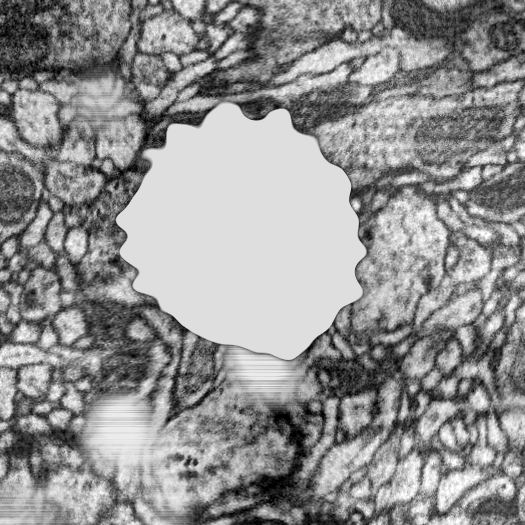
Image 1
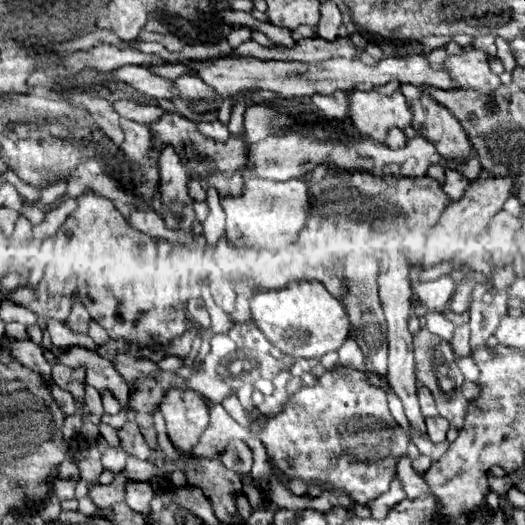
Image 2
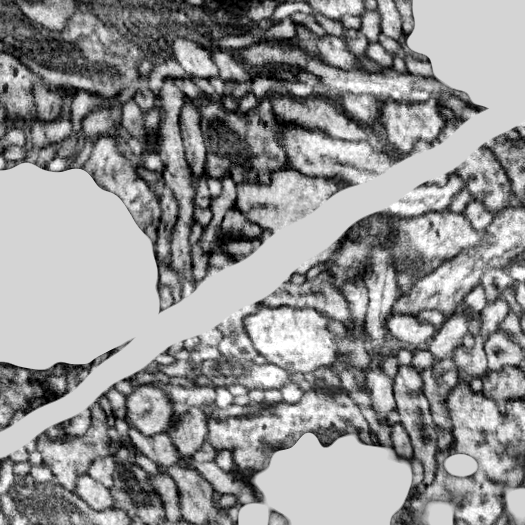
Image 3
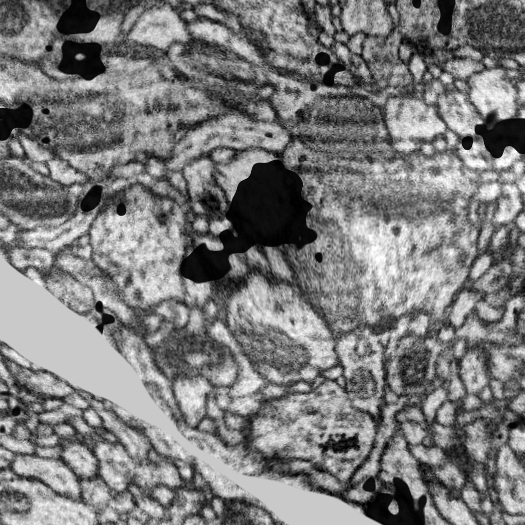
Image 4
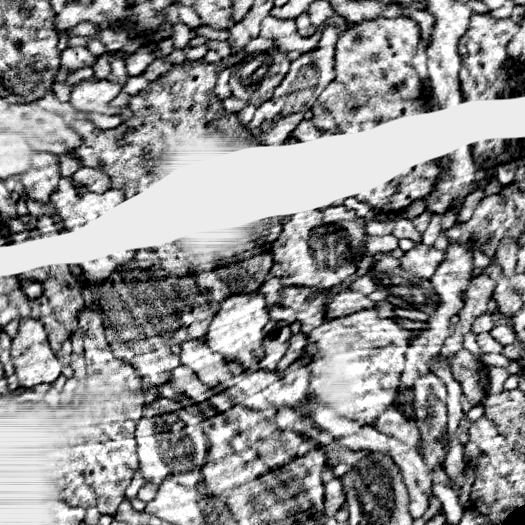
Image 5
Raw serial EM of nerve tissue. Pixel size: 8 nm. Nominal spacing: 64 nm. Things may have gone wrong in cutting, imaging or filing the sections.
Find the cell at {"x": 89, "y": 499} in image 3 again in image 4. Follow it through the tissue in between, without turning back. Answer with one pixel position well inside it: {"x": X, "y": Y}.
{"x": 57, "y": 473}

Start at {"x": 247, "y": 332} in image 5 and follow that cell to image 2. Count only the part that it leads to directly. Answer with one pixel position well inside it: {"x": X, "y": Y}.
{"x": 271, "y": 213}

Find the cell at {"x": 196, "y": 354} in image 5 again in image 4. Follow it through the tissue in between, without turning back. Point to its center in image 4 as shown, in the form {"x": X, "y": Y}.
{"x": 231, "y": 131}

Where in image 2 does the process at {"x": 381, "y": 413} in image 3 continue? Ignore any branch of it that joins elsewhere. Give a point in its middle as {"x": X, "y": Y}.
{"x": 394, "y": 281}

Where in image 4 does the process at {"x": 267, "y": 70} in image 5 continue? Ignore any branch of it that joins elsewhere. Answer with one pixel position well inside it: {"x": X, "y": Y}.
{"x": 411, "y": 366}

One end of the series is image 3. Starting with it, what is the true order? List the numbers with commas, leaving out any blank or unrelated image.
3, 2, 1, 4, 5

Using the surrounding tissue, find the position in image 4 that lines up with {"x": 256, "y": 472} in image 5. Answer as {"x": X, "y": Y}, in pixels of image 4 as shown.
{"x": 128, "y": 114}

